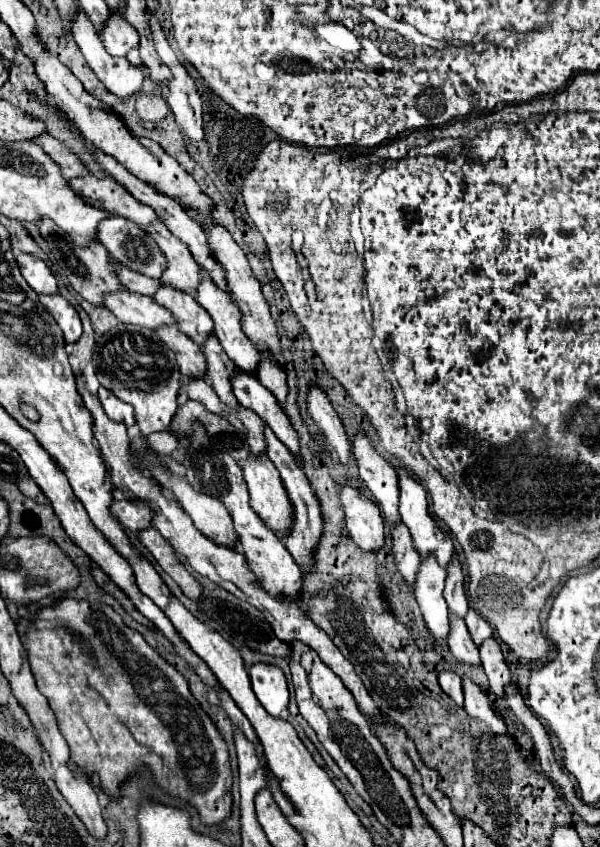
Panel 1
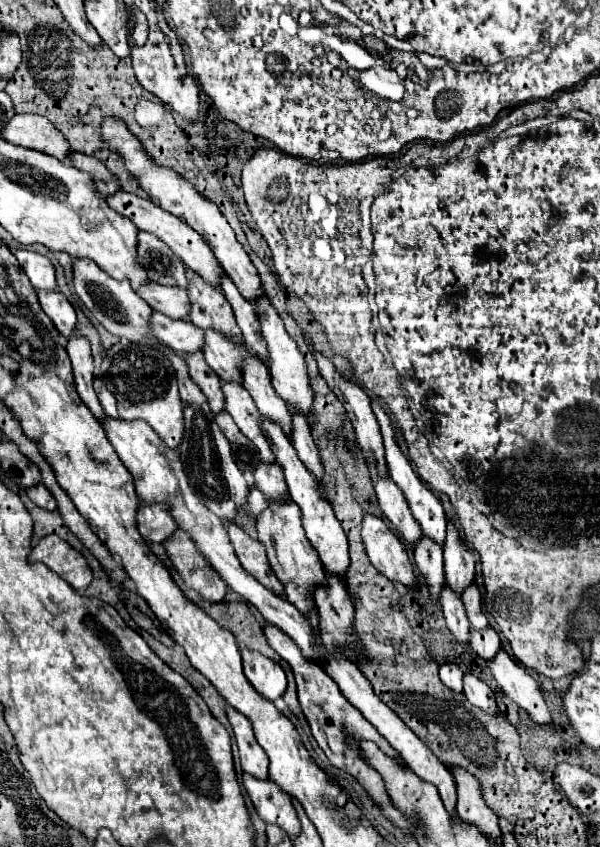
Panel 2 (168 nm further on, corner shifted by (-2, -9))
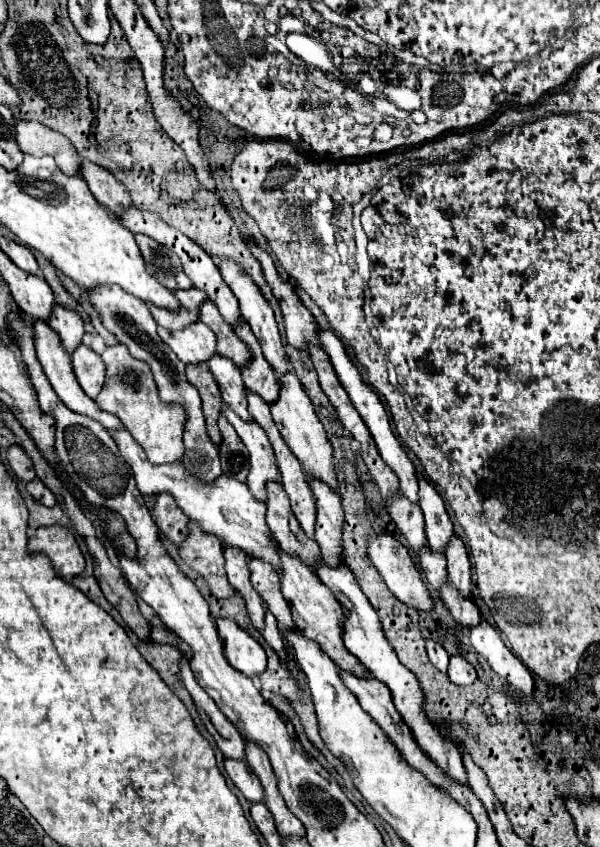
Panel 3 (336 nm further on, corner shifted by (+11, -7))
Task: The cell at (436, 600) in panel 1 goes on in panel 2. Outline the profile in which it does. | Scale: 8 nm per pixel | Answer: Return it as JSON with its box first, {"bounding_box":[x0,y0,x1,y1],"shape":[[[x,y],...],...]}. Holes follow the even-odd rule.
{"bounding_box":[414,536,446,604],"shape":[[[422,536],[414,548],[414,564],[416,564],[418,572],[422,574],[426,586],[428,586],[432,602],[438,604],[440,592],[446,584],[444,562],[442,562],[442,546],[438,546],[430,538]]]}

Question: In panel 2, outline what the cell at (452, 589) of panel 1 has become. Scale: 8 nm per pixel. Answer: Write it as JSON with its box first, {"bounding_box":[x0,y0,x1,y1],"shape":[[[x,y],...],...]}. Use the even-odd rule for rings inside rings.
{"bounding_box":[444,522,474,596],"shape":[[[450,522],[444,542],[444,574],[446,574],[446,584],[458,596],[462,596],[462,592],[474,582],[474,556],[460,540],[458,530]]]}

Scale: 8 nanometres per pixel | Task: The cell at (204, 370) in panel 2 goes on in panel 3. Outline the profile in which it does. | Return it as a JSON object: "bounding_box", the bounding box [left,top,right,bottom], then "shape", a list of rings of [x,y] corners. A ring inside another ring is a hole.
{"bounding_box":[187,364,221,444],"shape":[[[189,364],[187,366],[187,380],[199,390],[203,400],[203,412],[207,420],[207,432],[213,444],[221,444],[221,432],[217,428],[217,418],[221,416],[221,392],[217,388],[217,382],[213,380],[213,374],[209,372],[207,364]]]}

